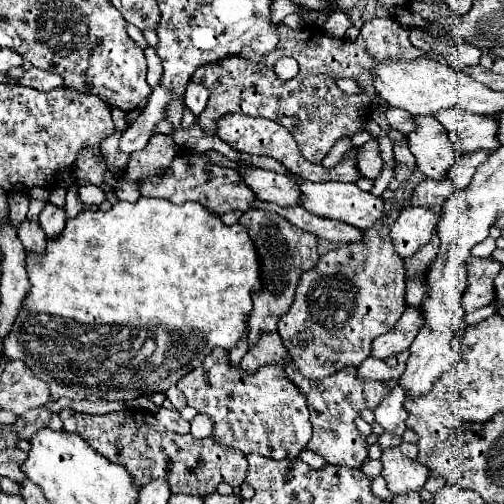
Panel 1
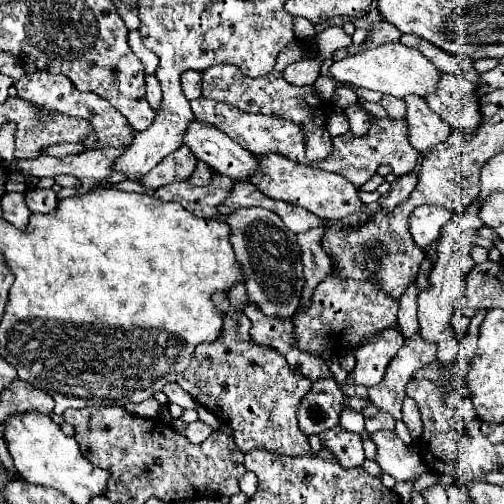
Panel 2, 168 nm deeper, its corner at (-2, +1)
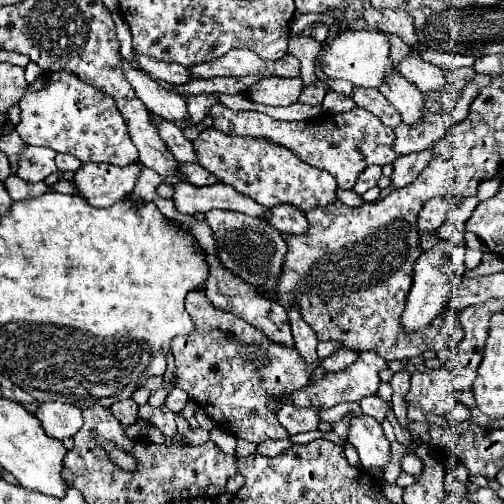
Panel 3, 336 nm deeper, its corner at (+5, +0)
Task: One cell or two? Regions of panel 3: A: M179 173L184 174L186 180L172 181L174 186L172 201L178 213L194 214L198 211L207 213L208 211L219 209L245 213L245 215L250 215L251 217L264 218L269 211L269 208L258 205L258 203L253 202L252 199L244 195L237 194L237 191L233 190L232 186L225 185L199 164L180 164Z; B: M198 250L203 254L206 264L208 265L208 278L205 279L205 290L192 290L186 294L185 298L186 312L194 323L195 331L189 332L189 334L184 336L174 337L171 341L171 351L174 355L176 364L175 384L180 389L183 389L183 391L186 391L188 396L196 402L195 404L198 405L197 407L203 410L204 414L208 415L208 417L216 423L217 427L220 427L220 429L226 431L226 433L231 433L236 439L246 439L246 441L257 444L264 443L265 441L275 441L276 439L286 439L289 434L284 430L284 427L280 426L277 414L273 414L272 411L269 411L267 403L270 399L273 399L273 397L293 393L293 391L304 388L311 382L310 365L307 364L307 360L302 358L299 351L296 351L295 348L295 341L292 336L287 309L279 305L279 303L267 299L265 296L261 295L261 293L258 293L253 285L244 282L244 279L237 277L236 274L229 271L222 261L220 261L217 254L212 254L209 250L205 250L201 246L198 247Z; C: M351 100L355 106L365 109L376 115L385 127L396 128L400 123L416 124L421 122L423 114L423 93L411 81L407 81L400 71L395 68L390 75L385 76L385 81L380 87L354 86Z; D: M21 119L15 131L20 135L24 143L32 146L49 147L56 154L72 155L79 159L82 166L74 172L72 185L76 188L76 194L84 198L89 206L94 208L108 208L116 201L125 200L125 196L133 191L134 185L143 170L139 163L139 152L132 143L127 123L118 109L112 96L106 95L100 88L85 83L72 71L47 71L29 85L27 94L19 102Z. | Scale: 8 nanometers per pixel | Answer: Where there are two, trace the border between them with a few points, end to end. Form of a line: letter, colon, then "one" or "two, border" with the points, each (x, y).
A: two, border (185, 181), (190, 181), (197, 185), (220, 183)
B: two, border (205, 290), (205, 296), (214, 306), (232, 312), (249, 322), (272, 341), (294, 348)
C: two, border (376, 88), (396, 109), (403, 121)
D: two, border (138, 162), (128, 166), (117, 166), (107, 162), (94, 161), (87, 161), (82, 164)

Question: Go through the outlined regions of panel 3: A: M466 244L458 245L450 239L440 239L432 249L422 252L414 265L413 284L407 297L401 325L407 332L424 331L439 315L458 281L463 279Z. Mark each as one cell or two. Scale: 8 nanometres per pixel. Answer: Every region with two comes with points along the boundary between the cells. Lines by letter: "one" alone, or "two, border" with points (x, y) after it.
A: one

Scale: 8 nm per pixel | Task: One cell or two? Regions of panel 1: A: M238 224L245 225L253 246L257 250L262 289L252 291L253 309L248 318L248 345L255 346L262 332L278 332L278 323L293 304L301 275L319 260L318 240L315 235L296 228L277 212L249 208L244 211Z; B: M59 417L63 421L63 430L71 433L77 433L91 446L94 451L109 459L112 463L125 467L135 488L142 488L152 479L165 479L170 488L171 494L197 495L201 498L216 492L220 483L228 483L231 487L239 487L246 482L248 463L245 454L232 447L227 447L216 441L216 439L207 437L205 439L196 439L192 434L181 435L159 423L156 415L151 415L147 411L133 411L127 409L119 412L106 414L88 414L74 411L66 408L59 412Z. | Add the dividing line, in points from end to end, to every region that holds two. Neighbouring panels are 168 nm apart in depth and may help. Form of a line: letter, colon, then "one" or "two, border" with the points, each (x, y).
A: one
B: one

